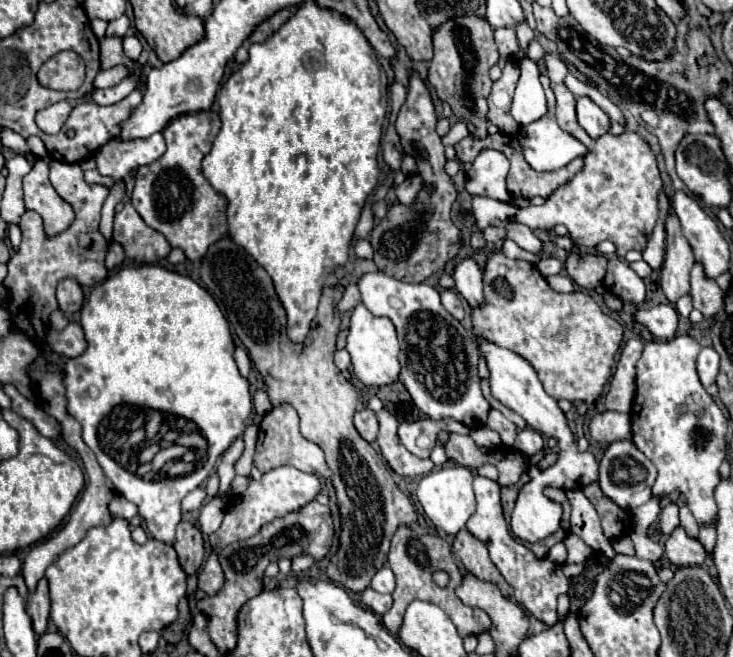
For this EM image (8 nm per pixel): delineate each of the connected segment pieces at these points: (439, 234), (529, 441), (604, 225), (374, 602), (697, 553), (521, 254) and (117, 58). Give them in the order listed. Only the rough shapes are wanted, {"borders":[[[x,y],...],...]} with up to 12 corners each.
{"borders":[[[412,74],[396,130],[424,184],[370,232],[378,270],[420,284],[456,256],[436,112]],[[528,426],[518,432],[514,448],[524,456],[544,448],[544,436]],[[640,134],[596,138],[542,206],[474,196],[480,230],[564,224],[644,250],[662,178]],[[372,588],[362,592],[362,602],[376,614],[392,608],[392,596]],[[678,526],[666,540],[674,566],[696,566],[706,558],[698,538]],[[504,240],[502,250],[508,258],[536,264],[536,254],[522,250],[514,240]],[[120,38],[100,40],[102,70],[122,64],[128,74],[142,70],[140,62],[132,62],[122,52]]]}

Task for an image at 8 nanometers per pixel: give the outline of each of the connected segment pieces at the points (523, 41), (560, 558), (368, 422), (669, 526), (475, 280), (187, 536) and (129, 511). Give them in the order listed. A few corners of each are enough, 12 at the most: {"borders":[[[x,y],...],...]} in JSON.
{"borders":[[[526,20],[516,26],[520,48],[526,50],[534,38],[532,28]],[[554,544],[548,552],[554,564],[564,564],[566,546]],[[370,408],[354,414],[354,426],[366,442],[376,440],[378,420]],[[670,502],[660,514],[660,532],[678,526],[678,506]],[[472,256],[454,268],[456,290],[480,306],[482,270]],[[190,522],[176,528],[174,550],[194,576],[204,562],[202,532]],[[124,496],[110,500],[112,516],[130,520],[136,506]]]}

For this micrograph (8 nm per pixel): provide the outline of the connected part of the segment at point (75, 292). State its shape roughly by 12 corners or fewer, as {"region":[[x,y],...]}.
{"region":[[58,282],[56,298],[64,314],[78,312],[84,292],[78,282]]}

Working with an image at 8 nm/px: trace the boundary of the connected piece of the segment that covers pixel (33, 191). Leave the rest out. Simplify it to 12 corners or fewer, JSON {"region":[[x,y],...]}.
{"region":[[40,156],[22,178],[28,210],[42,216],[46,236],[74,222],[74,210],[52,188]]}

